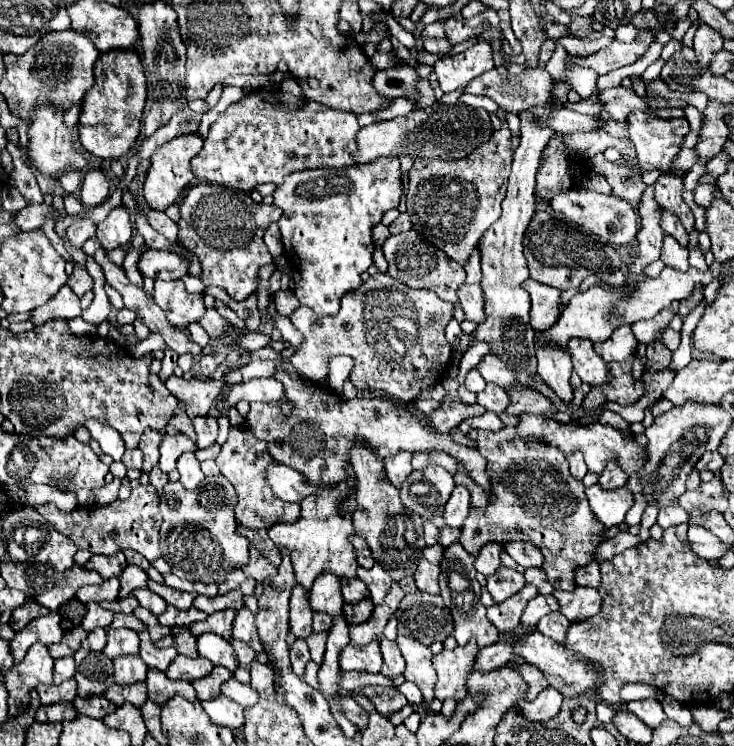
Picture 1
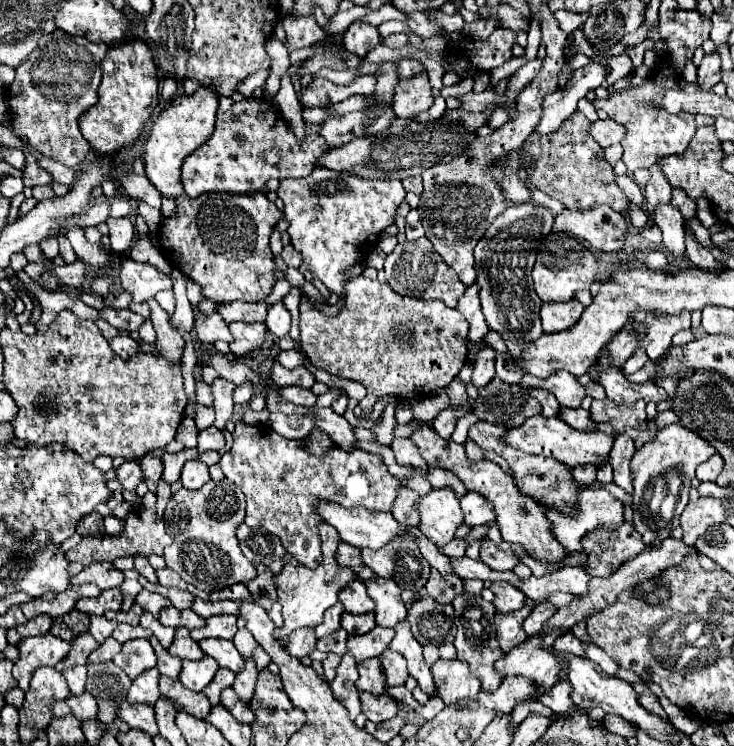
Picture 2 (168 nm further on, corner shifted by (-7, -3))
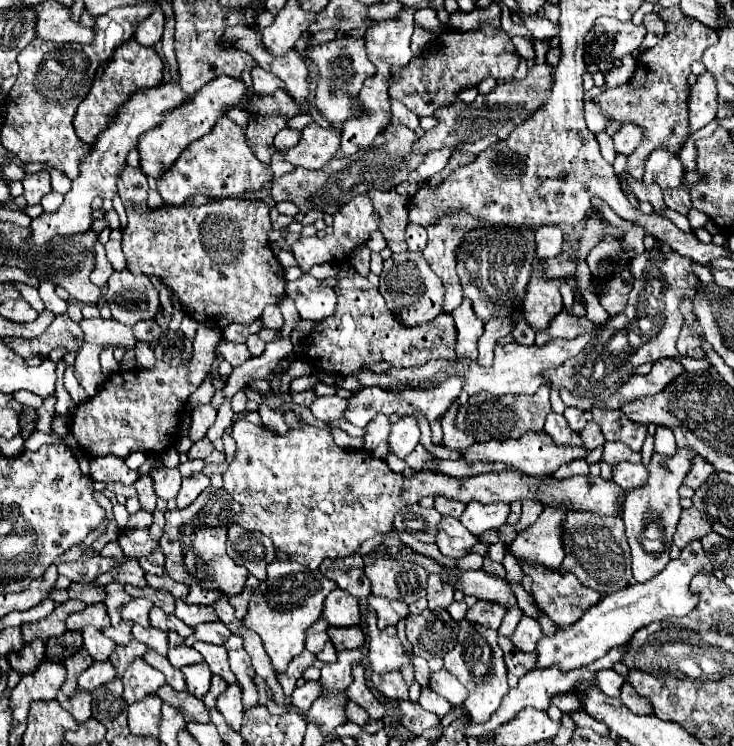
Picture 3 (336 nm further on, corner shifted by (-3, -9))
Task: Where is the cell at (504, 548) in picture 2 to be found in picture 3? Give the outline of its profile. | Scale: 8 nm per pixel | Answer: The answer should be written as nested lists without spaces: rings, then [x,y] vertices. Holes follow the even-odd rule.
[[[469,553],[465,557],[457,560],[456,567],[459,570],[479,570],[482,567],[485,557],[477,553]]]

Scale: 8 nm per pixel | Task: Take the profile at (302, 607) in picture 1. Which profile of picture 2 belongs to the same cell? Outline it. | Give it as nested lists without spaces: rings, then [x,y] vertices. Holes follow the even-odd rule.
[[[297,629],[289,635],[289,641],[287,641],[287,651],[295,657],[305,657],[309,655],[313,649],[315,649],[315,643],[317,643],[317,637],[315,637],[315,631],[311,629]]]

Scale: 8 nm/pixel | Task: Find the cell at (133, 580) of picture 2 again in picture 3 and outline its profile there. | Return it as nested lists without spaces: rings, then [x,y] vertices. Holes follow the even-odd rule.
[[[111,583],[111,585],[105,585],[105,607],[107,607],[107,615],[111,619],[111,625],[117,627],[121,623],[121,609],[131,601],[131,597],[125,593],[123,585],[119,583]]]

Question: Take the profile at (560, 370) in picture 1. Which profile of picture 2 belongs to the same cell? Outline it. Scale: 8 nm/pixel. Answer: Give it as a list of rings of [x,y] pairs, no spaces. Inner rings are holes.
[[[557,371],[553,375],[549,375],[547,379],[539,379],[530,374],[525,374],[519,384],[521,387],[543,387],[549,393],[553,393],[557,397],[557,401],[563,407],[579,407],[583,397],[585,397],[585,387],[577,381],[575,375],[565,373],[565,371]]]

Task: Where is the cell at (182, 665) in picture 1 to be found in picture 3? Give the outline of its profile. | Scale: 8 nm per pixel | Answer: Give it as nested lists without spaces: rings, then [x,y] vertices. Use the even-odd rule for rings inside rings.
[[[207,663],[187,665],[181,671],[183,671],[185,679],[187,679],[187,691],[191,691],[191,695],[201,699],[207,693],[209,683],[211,683],[211,669],[207,667]]]

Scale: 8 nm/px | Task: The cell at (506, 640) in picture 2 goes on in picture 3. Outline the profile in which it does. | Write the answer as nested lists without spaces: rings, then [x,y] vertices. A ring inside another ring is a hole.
[[[499,637],[499,647],[503,649],[503,655],[505,655],[509,687],[515,687],[517,681],[519,681],[525,673],[529,673],[529,671],[533,671],[533,669],[537,667],[535,653],[515,651],[515,647],[511,647],[511,639],[507,639],[507,637]]]

